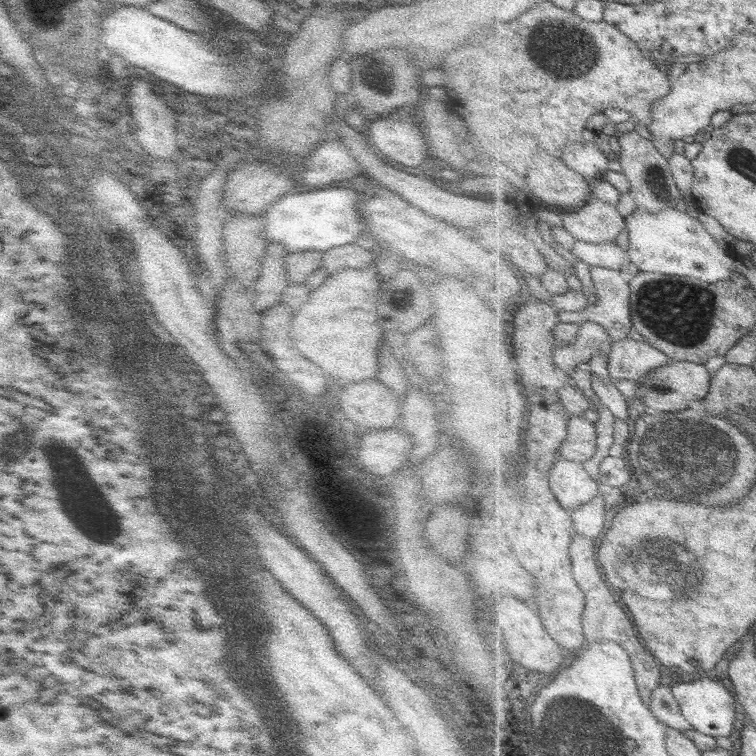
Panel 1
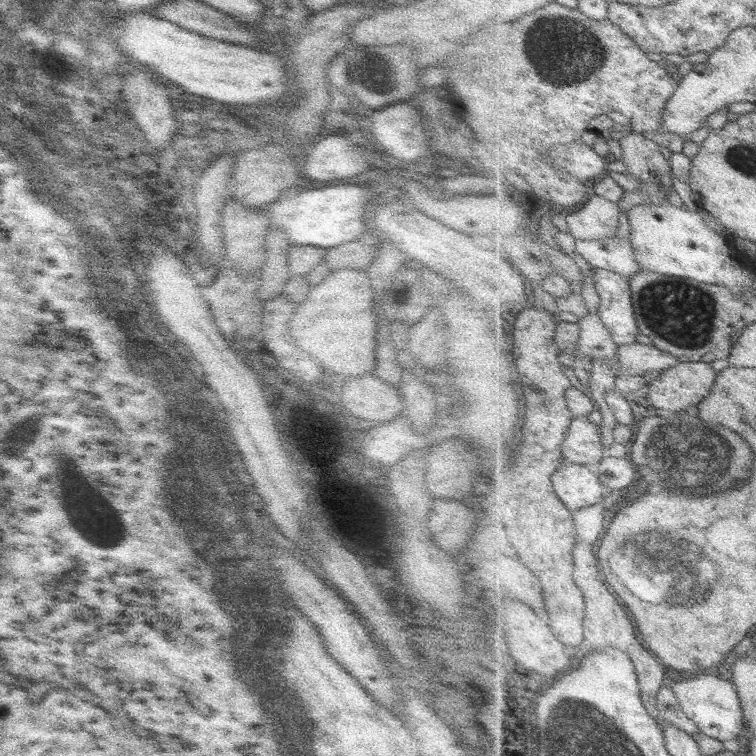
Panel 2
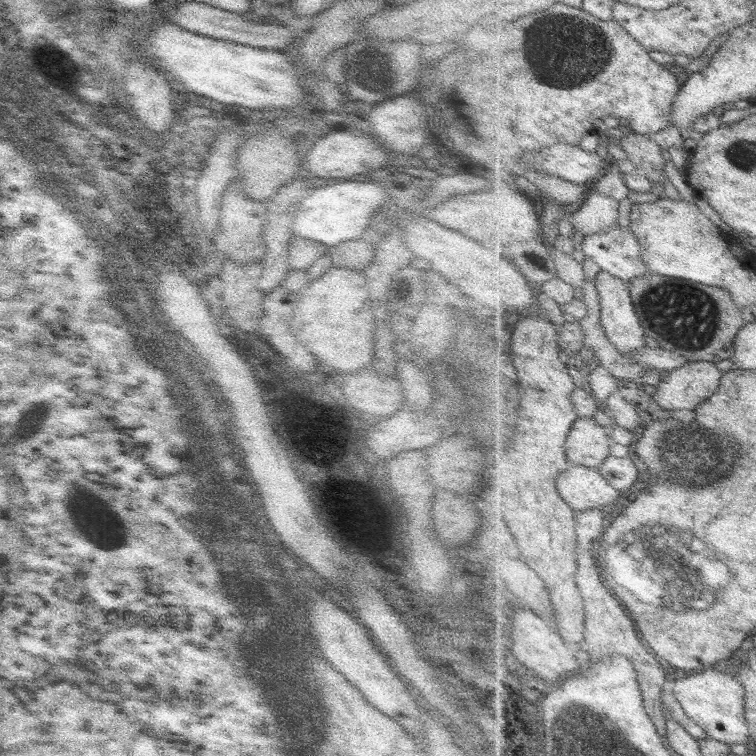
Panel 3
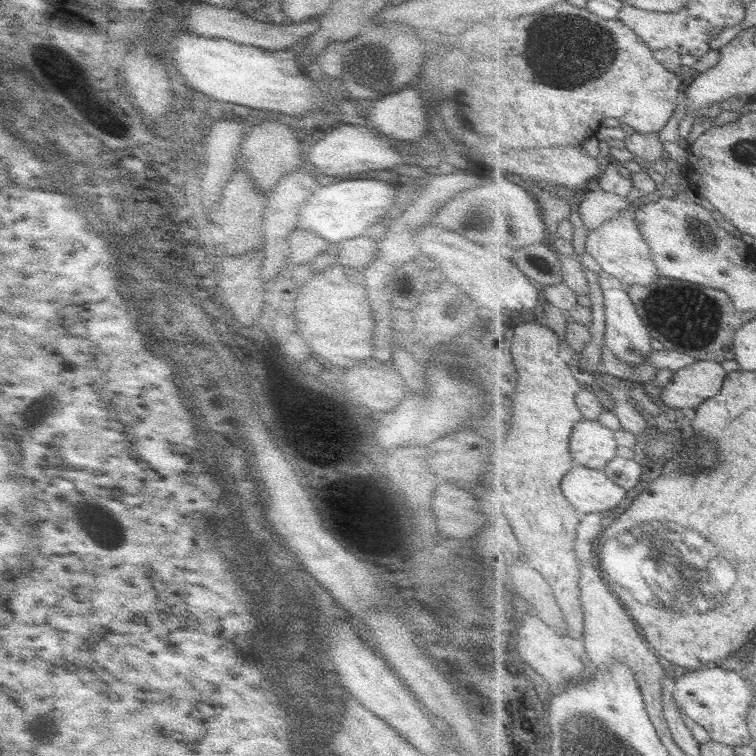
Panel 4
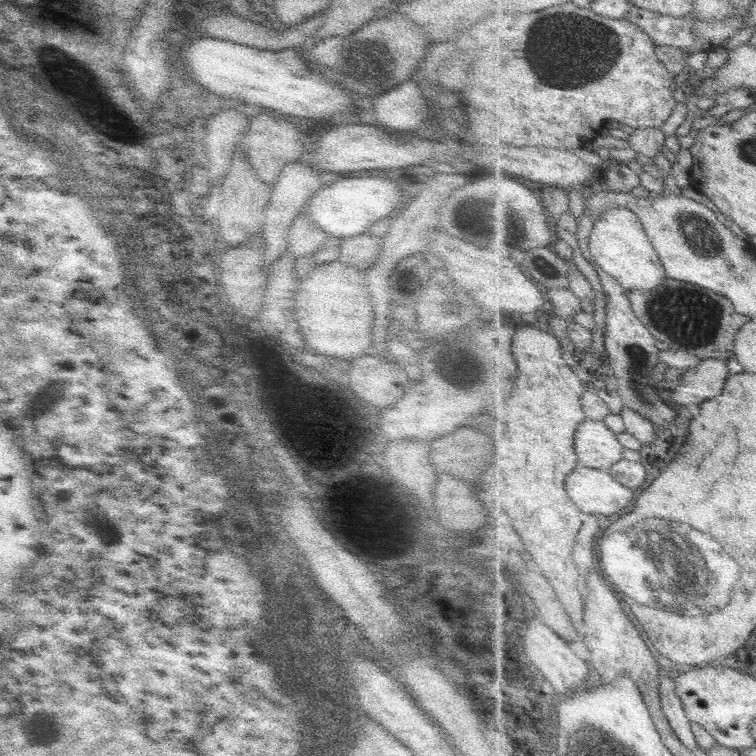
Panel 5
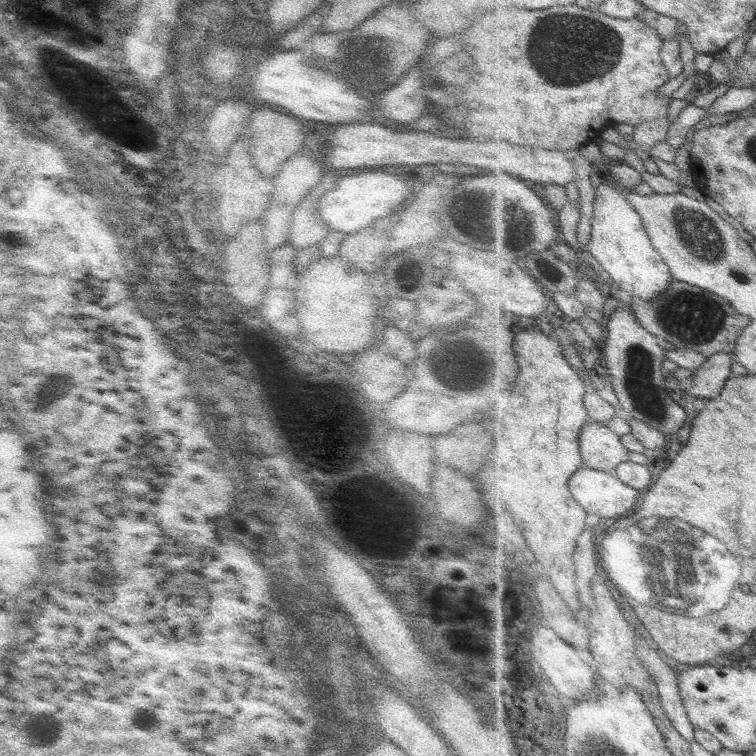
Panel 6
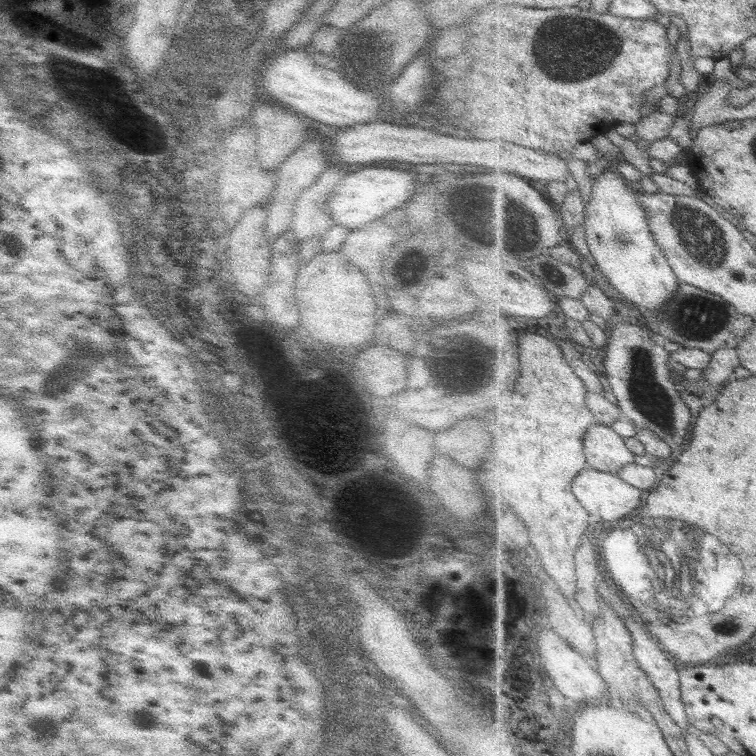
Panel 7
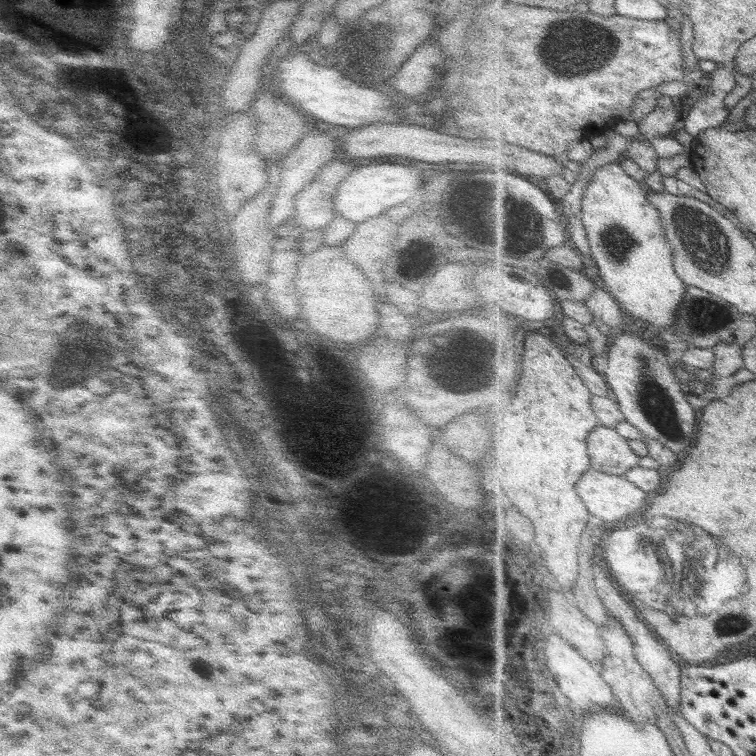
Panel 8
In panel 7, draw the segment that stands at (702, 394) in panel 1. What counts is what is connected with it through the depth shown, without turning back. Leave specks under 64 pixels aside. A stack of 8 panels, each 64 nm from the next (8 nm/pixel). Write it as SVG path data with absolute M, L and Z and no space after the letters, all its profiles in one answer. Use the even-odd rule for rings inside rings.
M723 348L715 350L711 355L711 363L703 370L703 385L696 393L699 395L716 394L717 390L727 382L728 378L733 376L735 369L742 364L742 359L737 354L735 348Z

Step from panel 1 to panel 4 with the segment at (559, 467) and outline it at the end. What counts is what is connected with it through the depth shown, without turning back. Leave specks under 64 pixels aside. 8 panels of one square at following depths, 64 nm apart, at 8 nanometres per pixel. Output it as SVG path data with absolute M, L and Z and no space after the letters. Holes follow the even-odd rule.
M575 463L575 470L563 478L563 494L579 512L603 512L609 510L611 517L624 508L634 494L618 483L609 480L606 472L597 472L591 467L585 468Z

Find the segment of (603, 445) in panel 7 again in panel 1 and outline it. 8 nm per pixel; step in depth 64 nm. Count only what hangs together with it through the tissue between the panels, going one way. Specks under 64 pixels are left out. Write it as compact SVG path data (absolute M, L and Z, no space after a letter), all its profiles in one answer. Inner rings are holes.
M573 415L567 428L568 435L559 447L559 454L567 460L581 463L595 457L598 452L598 424L590 422L584 416Z

